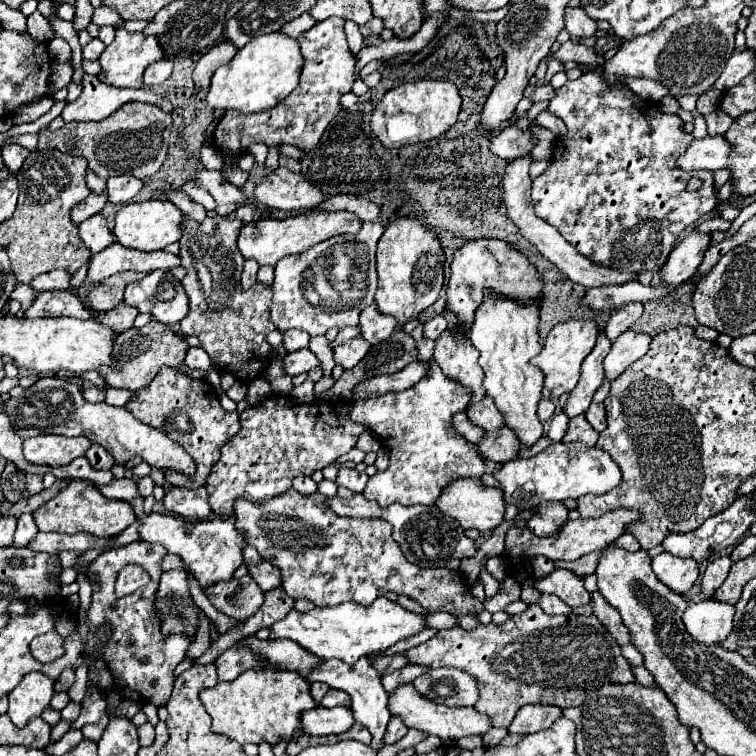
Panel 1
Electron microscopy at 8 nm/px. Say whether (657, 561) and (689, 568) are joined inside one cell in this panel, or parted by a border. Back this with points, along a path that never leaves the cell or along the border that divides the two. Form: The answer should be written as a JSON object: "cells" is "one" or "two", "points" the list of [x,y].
{"cells":"one","points":[[673,568]]}

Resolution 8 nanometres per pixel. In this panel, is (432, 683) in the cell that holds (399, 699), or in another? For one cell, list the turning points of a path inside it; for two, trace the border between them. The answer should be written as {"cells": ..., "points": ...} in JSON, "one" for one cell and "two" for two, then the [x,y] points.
{"cells":"two","points":[[412,683],[416,692],[420,693],[420,696],[432,700],[432,702],[451,707],[474,707]]}

